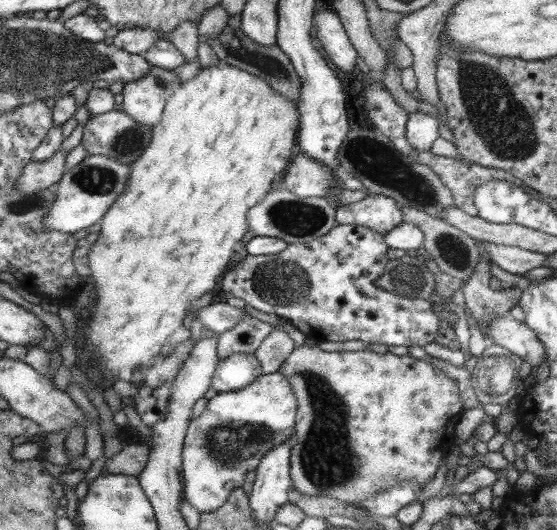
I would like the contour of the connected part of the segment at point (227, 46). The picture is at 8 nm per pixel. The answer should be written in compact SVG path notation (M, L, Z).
M228 24L221 29L221 32L216 37L208 39L207 45L209 45L211 51L218 57L219 62L231 65L236 69L241 69L241 71L245 71L253 75L256 79L267 83L270 89L273 89L273 91L279 93L278 95L291 101L297 109L301 81L299 81L299 77L291 66L288 57L276 45L272 47L260 47L253 44L249 38L243 36L240 28L231 29Z

